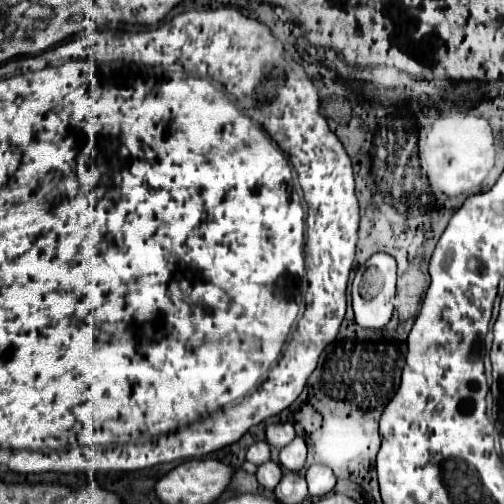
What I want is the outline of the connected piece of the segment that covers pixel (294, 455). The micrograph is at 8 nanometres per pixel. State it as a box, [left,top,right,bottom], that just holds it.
[279,437,307,471]

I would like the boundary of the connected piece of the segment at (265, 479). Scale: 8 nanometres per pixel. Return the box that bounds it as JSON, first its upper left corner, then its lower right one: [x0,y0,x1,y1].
[257,461,283,491]

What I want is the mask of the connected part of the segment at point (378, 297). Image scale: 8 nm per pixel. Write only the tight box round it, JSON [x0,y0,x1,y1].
[353,253,397,329]

